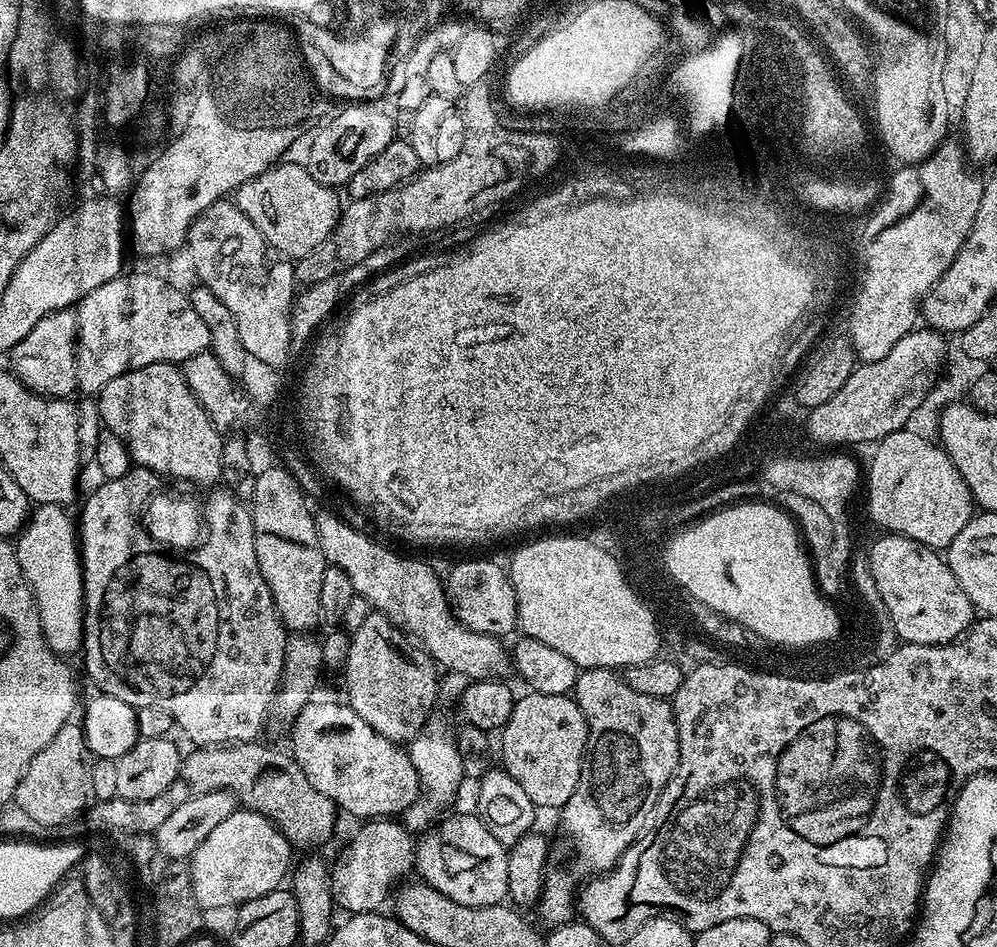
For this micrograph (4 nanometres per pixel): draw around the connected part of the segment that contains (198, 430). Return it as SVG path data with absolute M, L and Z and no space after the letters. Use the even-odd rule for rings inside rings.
M151 364L118 374L118 378L110 378L110 382L106 382L106 386L98 393L98 407L101 425L122 438L135 467L148 468L161 478L169 476L172 480L185 480L188 484L216 486L221 483L225 437L208 417L198 398L194 398L183 371L177 365Z

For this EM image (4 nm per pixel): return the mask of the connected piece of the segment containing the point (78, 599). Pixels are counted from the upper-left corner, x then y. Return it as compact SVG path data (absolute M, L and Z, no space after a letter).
M58 504L39 505L15 537L14 547L18 566L22 566L22 574L36 599L42 634L50 650L72 658L84 642L84 571L80 569L78 524L68 517L68 511Z

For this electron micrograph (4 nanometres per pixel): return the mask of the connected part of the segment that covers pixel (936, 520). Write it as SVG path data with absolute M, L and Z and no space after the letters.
M912 431L895 432L875 445L872 465L866 468L868 512L885 533L914 538L928 548L944 550L973 518L970 486L966 486L958 466L950 462L939 443L931 444Z

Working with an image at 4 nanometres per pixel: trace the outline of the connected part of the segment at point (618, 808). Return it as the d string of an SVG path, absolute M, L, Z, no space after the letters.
M583 669L576 680L574 699L586 718L588 745L580 763L578 786L558 812L576 857L572 864L545 871L544 887L536 904L541 918L550 926L573 919L578 900L576 880L615 868L622 854L641 839L640 831L658 808L660 796L680 761L680 735L671 703L630 690L619 671Z

